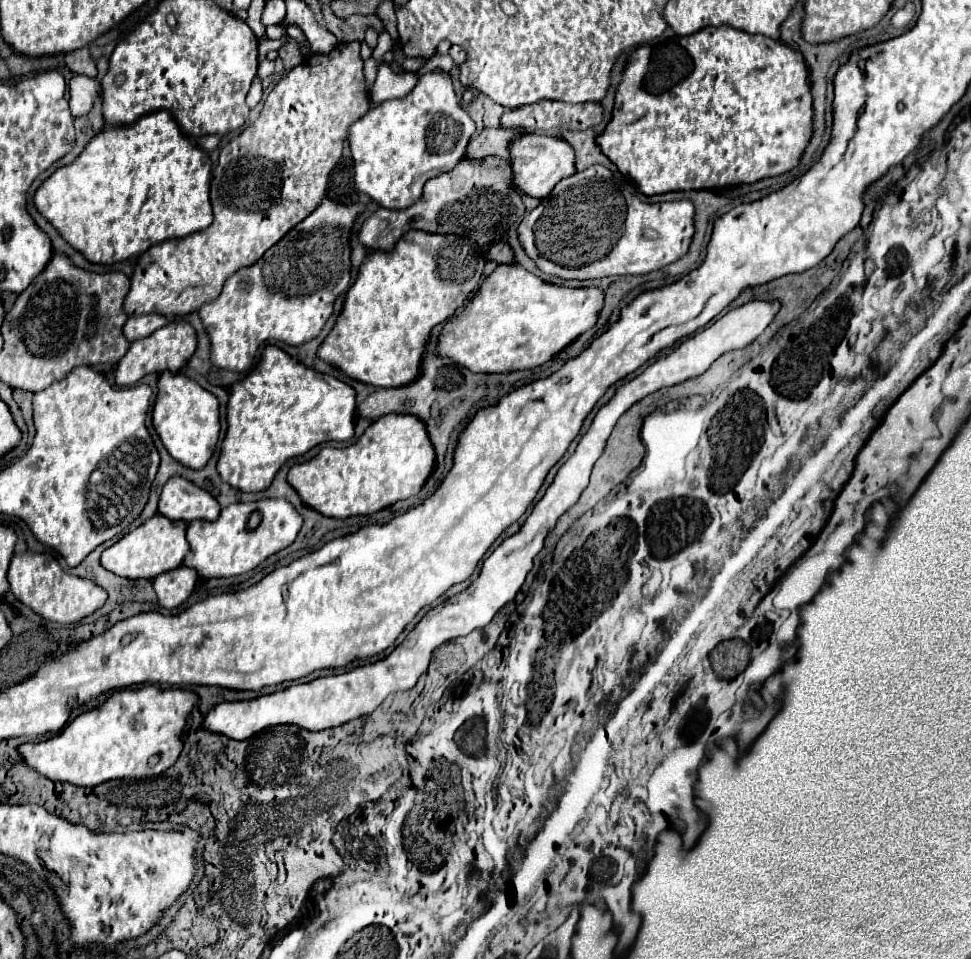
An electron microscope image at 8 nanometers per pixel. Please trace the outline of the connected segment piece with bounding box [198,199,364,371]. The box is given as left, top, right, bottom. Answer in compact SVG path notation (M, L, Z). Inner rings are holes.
M324 199L314 213L310 213L302 223L288 231L276 245L272 245L262 259L250 267L238 269L230 275L222 287L218 299L200 307L198 315L210 337L210 361L216 367L230 371L246 371L254 363L256 351L272 341L282 341L288 345L302 345L314 339L328 317L332 315L334 299L338 293L346 291L350 285L350 229L354 217L364 211L362 203L334 203Z

